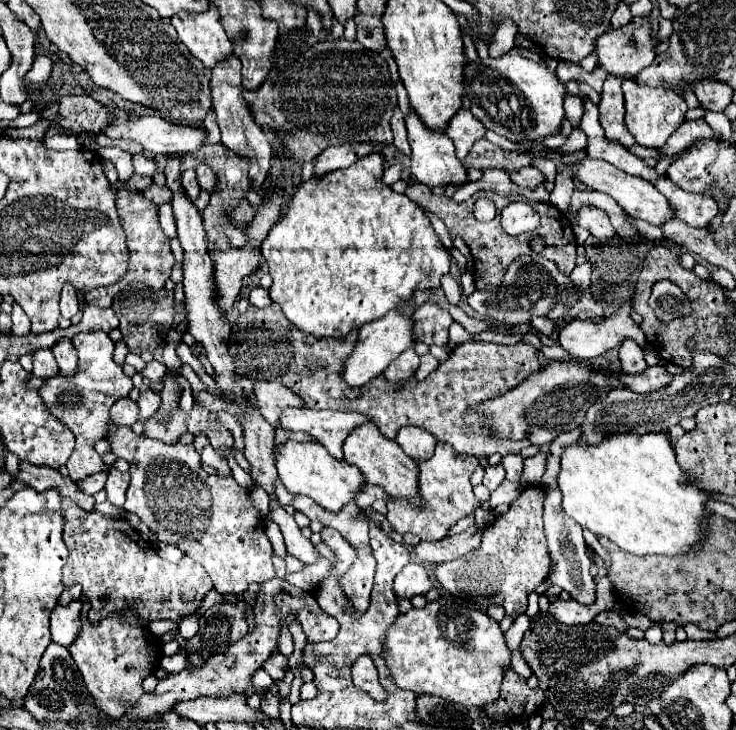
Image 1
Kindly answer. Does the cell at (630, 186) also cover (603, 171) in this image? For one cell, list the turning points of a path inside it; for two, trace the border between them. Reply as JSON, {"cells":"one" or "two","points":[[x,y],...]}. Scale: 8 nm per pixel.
{"cells":"one","points":[[615,183]]}

